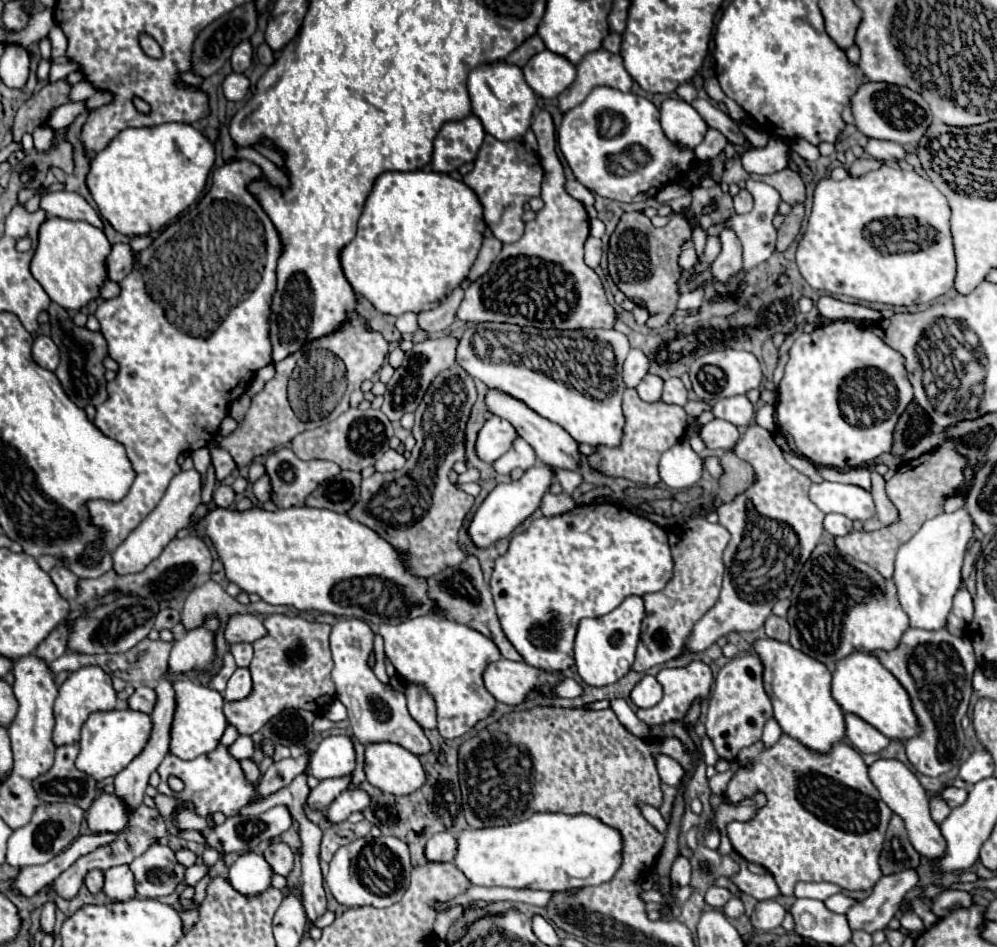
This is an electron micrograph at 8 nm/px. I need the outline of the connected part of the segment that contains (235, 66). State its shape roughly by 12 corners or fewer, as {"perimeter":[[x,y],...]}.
{"perimeter":[[240,42],[232,52],[232,70],[244,72],[252,64],[252,44]]}

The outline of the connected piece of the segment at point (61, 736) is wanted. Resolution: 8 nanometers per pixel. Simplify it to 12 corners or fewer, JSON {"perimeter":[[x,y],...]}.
{"perimeter":[[100,666],[72,672],[54,704],[54,744],[74,744],[90,712],[118,704]]}

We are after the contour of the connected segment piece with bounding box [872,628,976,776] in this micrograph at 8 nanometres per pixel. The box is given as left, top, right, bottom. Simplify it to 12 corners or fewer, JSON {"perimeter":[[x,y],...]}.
{"perimeter":[[908,628],[872,654],[922,726],[904,742],[924,776],[964,750],[976,658],[946,628]]}

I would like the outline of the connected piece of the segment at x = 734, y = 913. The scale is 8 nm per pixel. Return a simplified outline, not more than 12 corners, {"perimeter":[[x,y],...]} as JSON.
{"perimeter":[[736,896],[724,904],[728,918],[744,914],[744,906]]}

